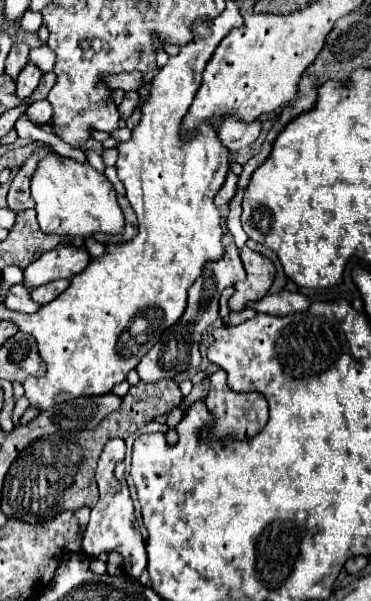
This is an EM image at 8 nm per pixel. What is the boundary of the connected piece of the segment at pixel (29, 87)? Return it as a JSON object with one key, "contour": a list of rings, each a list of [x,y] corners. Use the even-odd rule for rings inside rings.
{"contour":[[[26,64],[26,68],[24,68],[24,70],[20,72],[20,76],[16,78],[16,96],[18,96],[20,100],[28,98],[28,96],[36,90],[40,78],[42,78],[42,72],[40,72],[36,66]]]}

